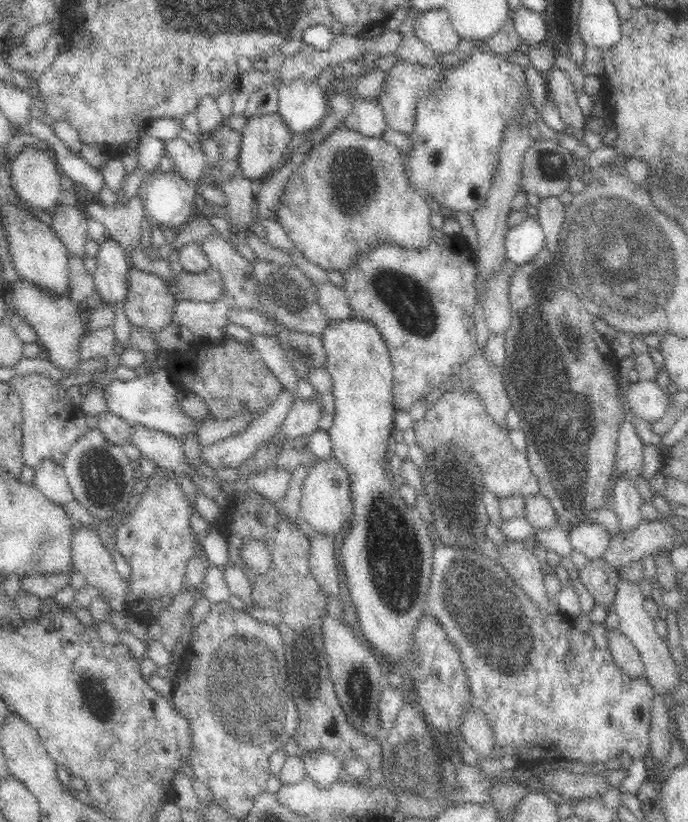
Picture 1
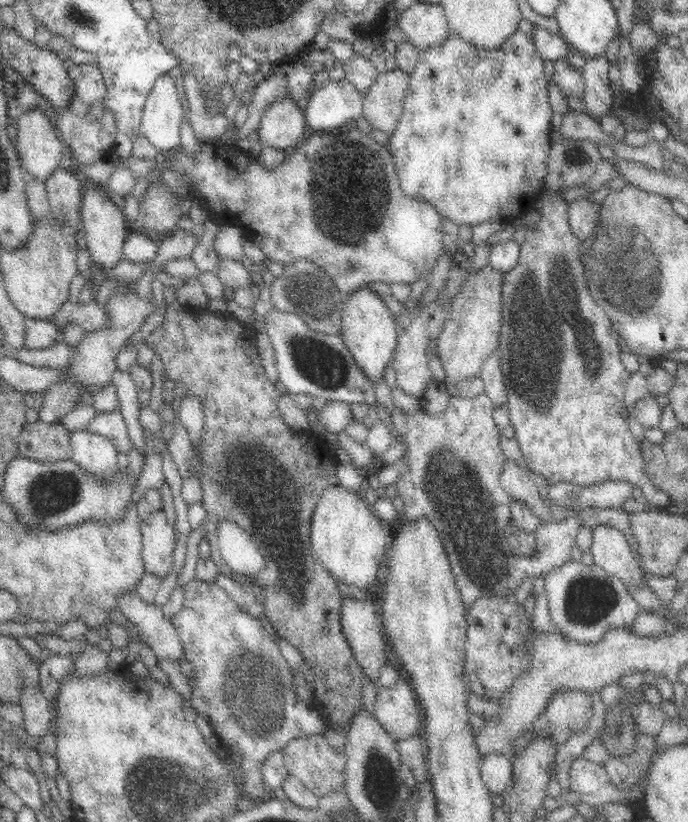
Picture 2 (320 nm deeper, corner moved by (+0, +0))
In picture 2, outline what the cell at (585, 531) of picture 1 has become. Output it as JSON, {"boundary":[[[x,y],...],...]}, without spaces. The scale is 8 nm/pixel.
{"boundary":[[[596,525],[589,550],[593,554],[596,569],[620,579],[628,591],[633,588],[648,589],[641,565],[635,560],[621,530],[608,525]]]}

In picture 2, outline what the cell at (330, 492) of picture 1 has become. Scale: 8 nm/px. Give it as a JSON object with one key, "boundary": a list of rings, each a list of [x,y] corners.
{"boundary":[[[342,485],[327,488],[316,505],[311,520],[312,552],[320,567],[332,579],[368,590],[376,578],[380,562],[385,562],[386,532],[380,519],[363,495],[358,495]]]}

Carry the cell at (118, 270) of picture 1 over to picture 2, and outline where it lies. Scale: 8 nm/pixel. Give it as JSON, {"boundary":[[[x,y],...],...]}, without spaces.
{"boundary":[[[90,182],[82,187],[82,196],[80,196],[80,223],[82,239],[85,241],[85,248],[93,263],[104,266],[107,271],[116,266],[120,260],[120,252],[124,246],[124,240],[130,232],[129,225],[124,220],[124,215],[120,209],[121,206],[116,204],[108,197],[106,188],[99,186],[93,188]]]}

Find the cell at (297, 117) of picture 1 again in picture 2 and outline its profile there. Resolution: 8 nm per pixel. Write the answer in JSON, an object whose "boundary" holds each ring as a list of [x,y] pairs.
{"boundary":[[[346,78],[338,82],[327,81],[316,89],[305,104],[307,126],[311,131],[348,128],[348,122],[362,117],[363,95]]]}

